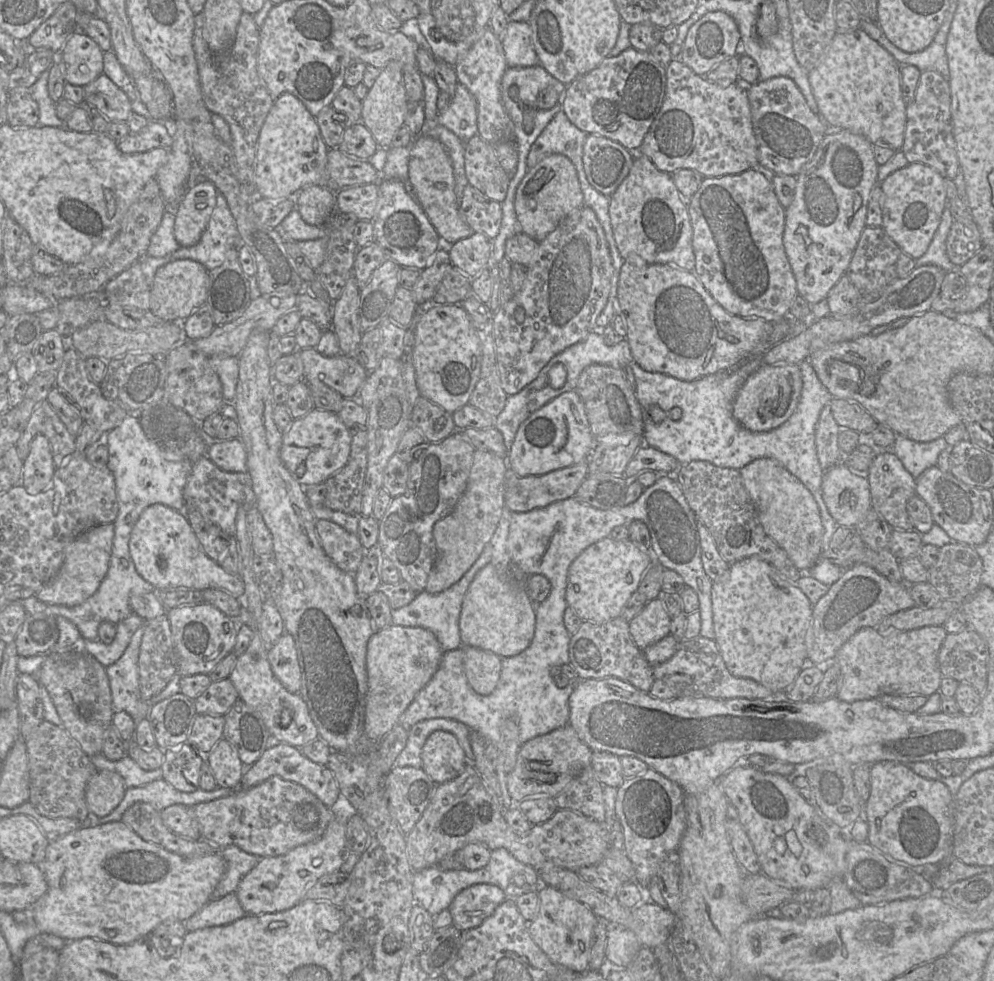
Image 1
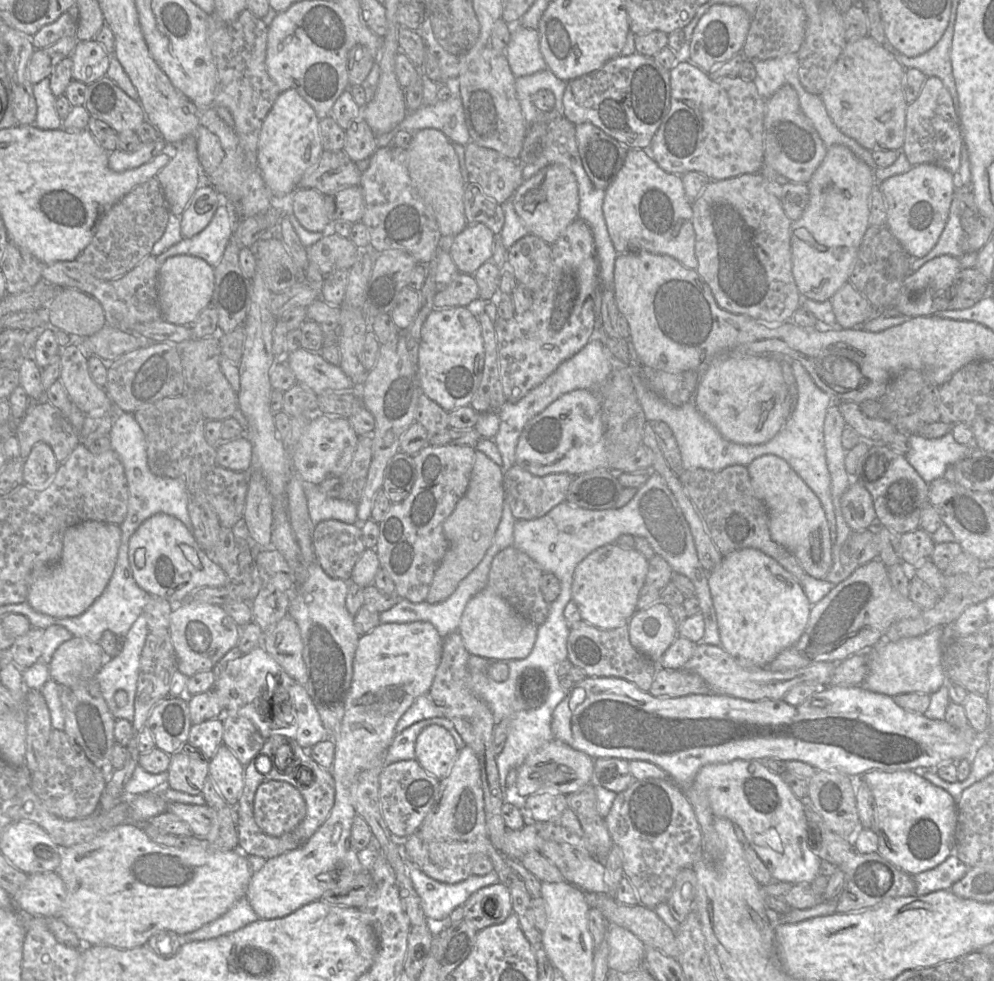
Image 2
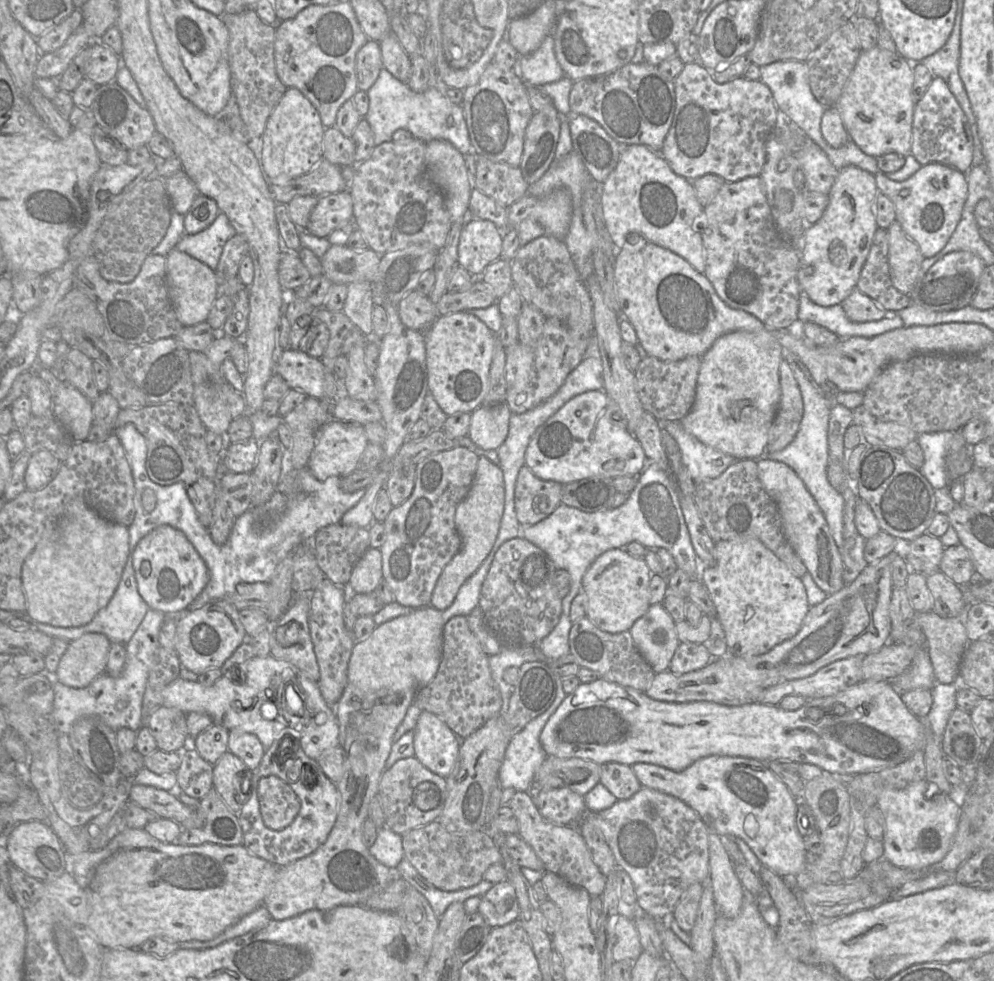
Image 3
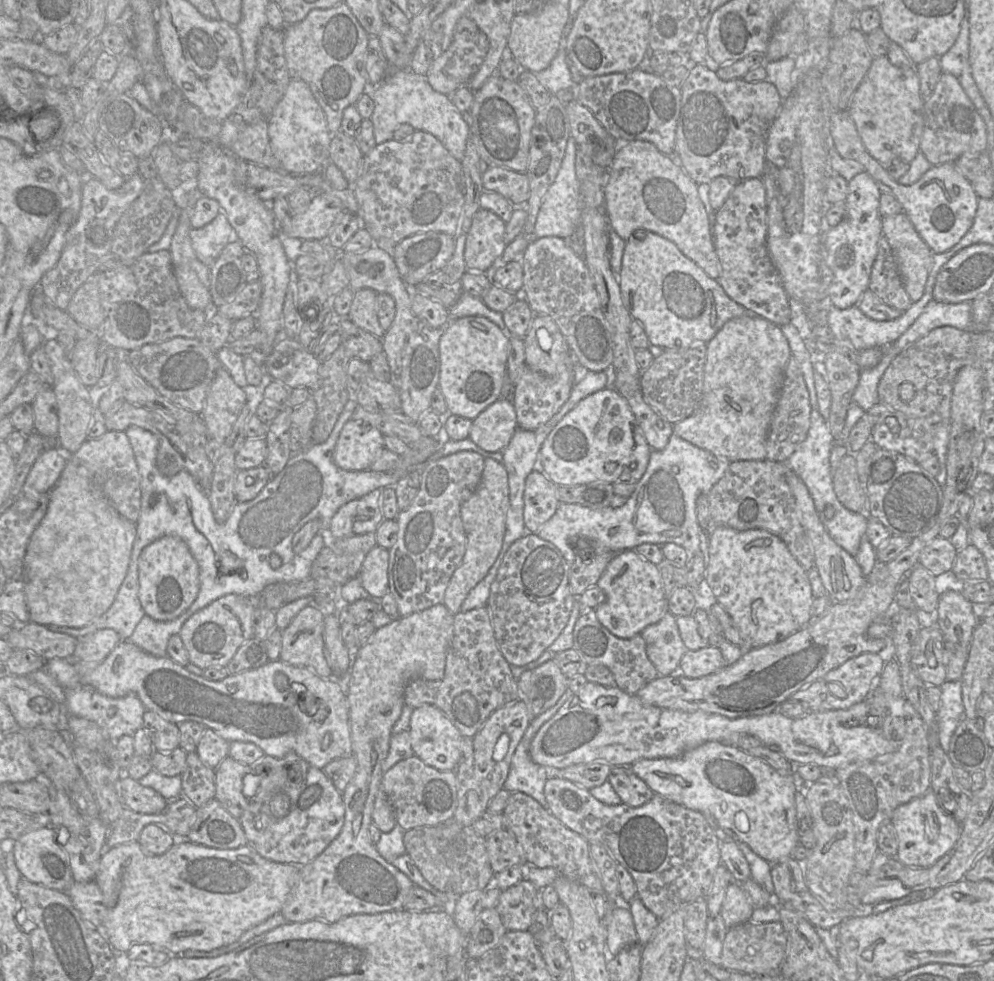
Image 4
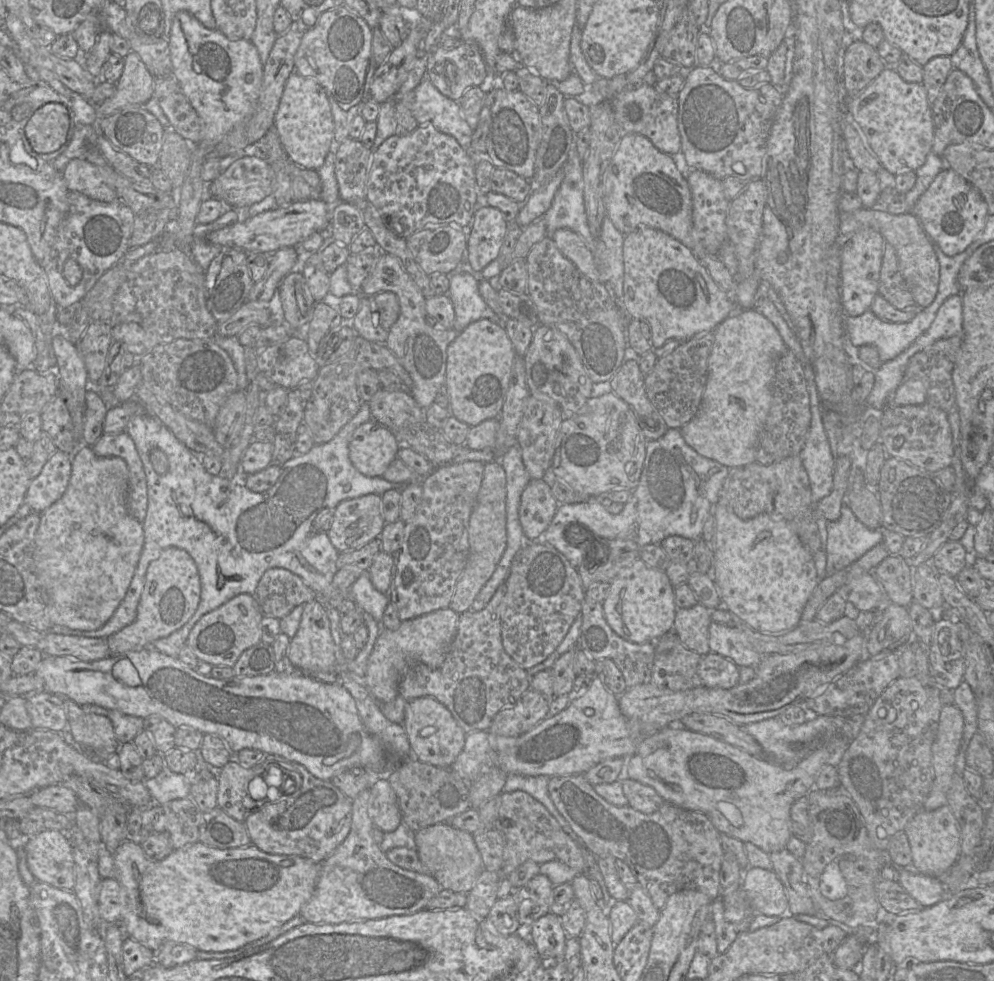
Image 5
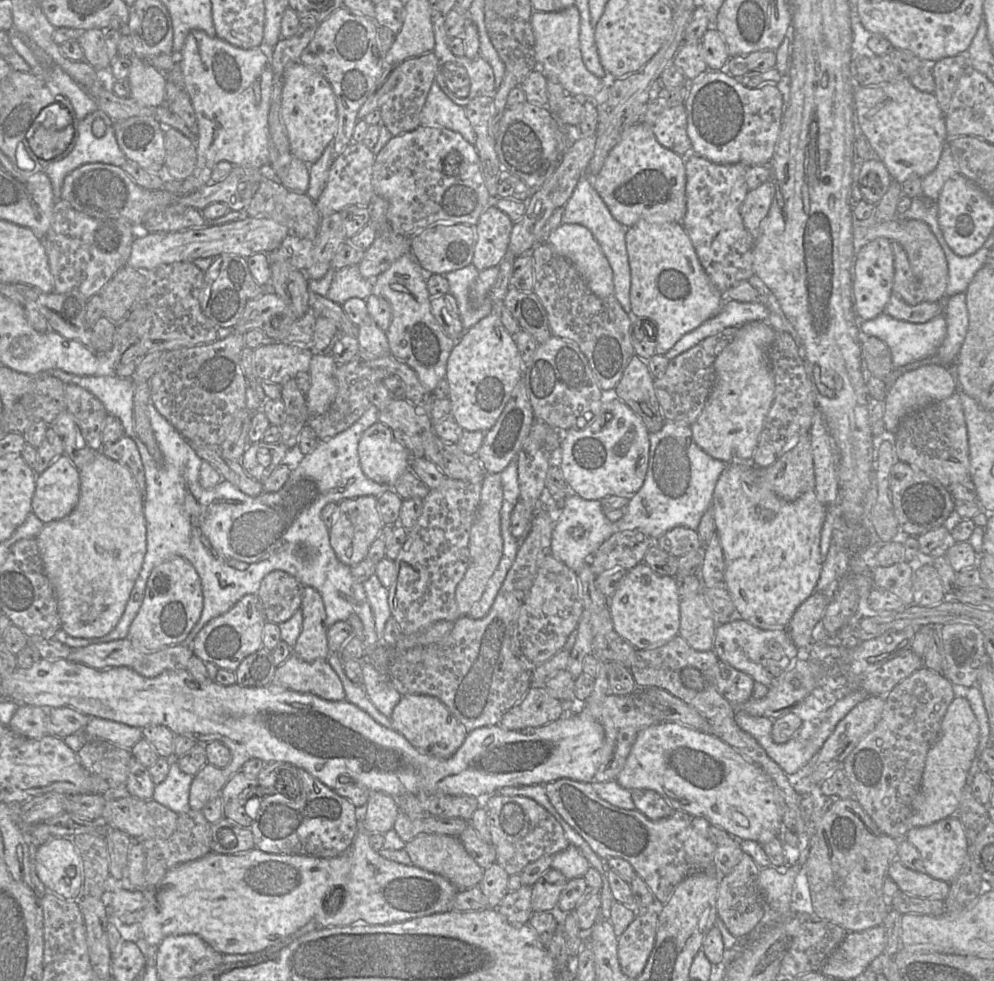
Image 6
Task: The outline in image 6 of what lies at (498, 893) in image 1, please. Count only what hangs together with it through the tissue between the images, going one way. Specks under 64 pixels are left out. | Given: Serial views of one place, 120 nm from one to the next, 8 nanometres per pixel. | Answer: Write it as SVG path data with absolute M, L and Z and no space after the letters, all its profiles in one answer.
M548 869L531 888L533 912L557 910L560 894L568 881L560 871Z

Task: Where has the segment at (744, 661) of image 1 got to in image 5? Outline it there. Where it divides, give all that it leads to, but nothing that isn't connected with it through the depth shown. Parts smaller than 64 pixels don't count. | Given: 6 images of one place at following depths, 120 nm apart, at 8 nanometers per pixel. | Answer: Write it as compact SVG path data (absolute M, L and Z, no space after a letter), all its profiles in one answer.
M724 498L714 506L713 515L715 547L711 576L722 606L759 632L782 633L794 629L818 584L813 555L784 520L775 521L768 514L742 520Z

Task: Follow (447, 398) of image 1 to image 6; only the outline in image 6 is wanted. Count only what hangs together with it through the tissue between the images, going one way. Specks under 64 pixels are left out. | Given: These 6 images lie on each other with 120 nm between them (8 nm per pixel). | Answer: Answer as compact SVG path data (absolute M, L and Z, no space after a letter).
M491 310L488 316L464 331L456 340L447 361L445 378L450 387L452 417L459 426L466 431L489 431L500 417L516 384L524 379L524 362L520 352L513 336L505 329L496 312Z

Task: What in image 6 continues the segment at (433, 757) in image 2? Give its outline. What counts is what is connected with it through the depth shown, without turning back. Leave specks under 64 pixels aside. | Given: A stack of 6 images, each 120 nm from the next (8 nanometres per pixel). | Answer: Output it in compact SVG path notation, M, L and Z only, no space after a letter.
M402 695L390 717L392 728L420 752L441 759L450 758L467 737L465 726L438 698L431 695Z

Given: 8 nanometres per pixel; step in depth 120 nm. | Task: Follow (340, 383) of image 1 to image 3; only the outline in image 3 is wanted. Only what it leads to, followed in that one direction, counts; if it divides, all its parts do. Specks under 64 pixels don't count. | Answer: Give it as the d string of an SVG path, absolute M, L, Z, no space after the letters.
M288 347L278 353L274 372L284 378L290 389L300 390L316 399L324 397L326 368L321 358Z

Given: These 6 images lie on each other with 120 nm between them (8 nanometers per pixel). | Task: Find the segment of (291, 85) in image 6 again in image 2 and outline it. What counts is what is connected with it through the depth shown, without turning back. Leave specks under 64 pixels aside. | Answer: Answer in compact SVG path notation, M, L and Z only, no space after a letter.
M285 90L276 98L263 121L257 147L257 168L272 196L289 197L307 171L317 164L324 151L319 121L314 109L296 90Z

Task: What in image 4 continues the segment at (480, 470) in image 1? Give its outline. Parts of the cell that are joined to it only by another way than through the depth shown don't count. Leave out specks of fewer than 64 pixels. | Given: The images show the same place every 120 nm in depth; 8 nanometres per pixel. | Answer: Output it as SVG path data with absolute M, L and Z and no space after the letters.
M485 458L482 478L474 494L462 505L461 519L466 533L466 550L445 590L443 604L453 614L460 612L469 592L487 575L502 548L509 507L508 475L504 465Z

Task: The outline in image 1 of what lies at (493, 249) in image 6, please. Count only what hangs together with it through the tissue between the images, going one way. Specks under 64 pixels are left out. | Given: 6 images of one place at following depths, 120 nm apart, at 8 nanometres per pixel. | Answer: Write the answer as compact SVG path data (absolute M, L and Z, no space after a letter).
M473 232L469 237L451 244L448 251L451 265L468 278L476 277L484 268L490 266L491 241L484 234Z

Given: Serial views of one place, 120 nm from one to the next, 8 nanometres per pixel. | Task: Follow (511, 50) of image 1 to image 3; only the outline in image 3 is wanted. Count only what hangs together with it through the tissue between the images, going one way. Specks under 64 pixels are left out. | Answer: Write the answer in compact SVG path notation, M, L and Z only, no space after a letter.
M547 35L535 52L519 55L517 70L519 77L527 86L540 86L565 77L556 59L554 45L553 36Z

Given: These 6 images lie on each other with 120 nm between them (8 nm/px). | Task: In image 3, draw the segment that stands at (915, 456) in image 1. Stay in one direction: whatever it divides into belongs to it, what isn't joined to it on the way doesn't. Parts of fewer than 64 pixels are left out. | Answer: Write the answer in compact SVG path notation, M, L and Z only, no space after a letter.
M952 431L930 432L917 435L917 443L922 449L924 463L919 469L934 489L948 486L946 455L953 439Z

